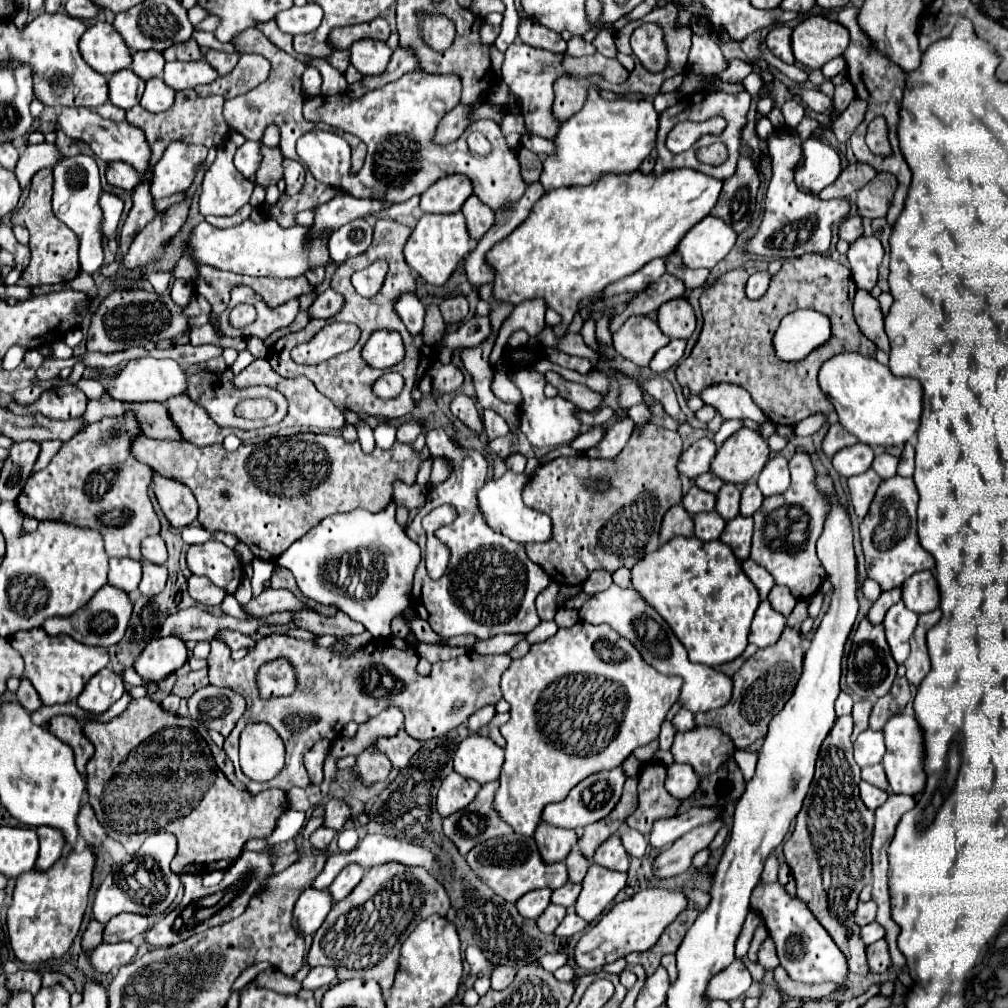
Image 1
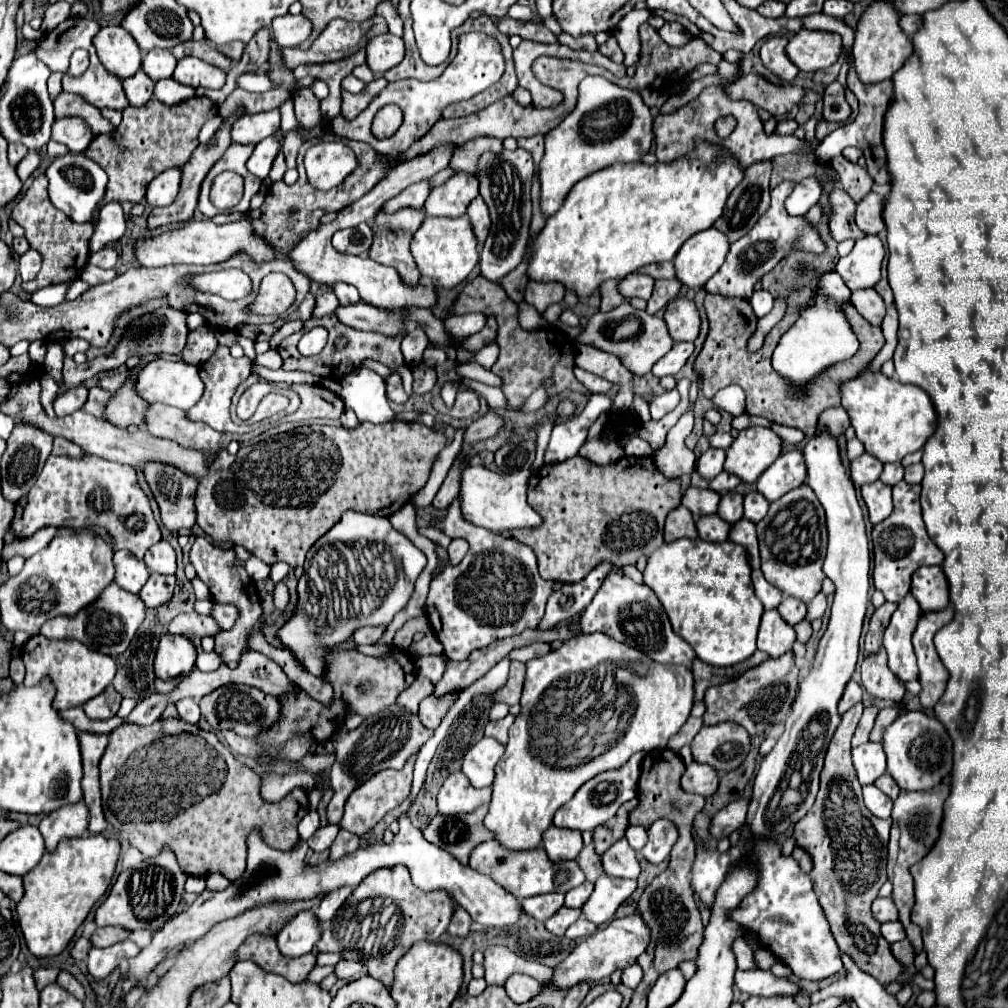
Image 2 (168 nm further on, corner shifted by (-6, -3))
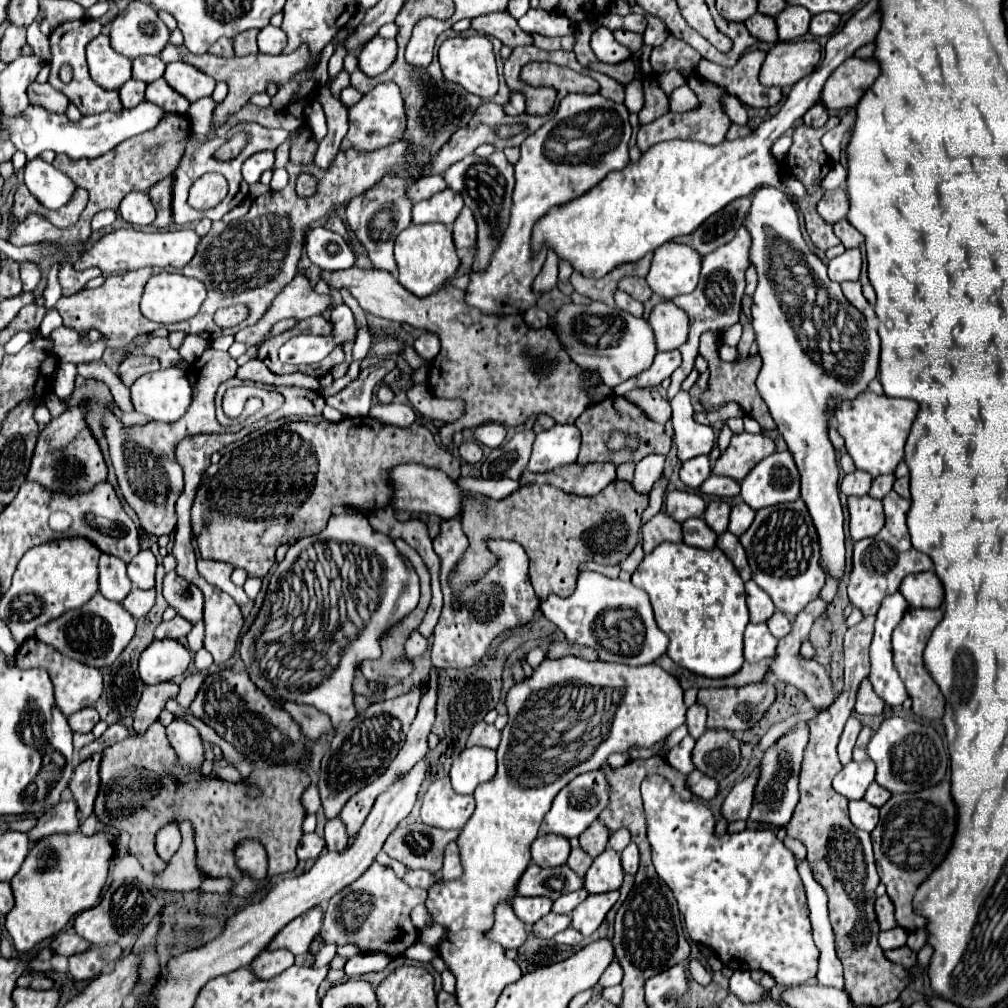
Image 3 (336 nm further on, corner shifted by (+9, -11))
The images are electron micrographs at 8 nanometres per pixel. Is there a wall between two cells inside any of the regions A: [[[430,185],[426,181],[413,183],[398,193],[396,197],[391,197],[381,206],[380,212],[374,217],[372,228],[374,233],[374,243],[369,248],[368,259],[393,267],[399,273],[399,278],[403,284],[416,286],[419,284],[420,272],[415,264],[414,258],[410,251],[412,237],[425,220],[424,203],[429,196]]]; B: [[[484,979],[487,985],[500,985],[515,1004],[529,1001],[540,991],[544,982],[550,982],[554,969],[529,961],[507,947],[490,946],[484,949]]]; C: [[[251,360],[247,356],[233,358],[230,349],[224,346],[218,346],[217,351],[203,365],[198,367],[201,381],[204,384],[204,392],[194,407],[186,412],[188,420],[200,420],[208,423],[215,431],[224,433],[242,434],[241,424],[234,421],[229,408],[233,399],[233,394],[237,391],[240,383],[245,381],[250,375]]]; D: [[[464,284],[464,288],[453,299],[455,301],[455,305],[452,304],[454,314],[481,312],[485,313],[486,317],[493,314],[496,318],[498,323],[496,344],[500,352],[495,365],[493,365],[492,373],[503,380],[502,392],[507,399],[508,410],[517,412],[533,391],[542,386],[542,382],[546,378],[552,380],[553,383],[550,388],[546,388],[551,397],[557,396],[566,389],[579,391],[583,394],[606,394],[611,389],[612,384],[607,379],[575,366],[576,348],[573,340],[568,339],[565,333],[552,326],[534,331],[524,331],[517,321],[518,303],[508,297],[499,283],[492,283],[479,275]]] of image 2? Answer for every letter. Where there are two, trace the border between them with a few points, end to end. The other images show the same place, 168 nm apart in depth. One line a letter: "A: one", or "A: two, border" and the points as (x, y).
A: two, border (422, 209), (406, 207), (390, 213), (380, 212)
B: two, border (542, 983), (526, 973), (515, 972), (504, 982), (504, 985)
C: one
D: two, border (574, 365), (573, 375), (589, 392)

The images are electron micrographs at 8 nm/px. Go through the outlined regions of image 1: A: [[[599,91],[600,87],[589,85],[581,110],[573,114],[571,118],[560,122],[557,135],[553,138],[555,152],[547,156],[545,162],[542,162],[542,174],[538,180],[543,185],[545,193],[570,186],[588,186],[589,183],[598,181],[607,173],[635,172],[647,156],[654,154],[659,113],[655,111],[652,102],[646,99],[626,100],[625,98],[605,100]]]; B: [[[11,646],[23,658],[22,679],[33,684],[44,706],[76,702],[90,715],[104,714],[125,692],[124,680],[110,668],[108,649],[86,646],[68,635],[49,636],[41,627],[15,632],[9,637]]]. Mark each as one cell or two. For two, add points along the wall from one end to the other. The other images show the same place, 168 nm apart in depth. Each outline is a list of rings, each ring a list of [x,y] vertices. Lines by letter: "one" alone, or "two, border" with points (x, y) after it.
A: one
B: two, border (108, 666), (101, 669), (84, 685), (74, 699), (75, 701)

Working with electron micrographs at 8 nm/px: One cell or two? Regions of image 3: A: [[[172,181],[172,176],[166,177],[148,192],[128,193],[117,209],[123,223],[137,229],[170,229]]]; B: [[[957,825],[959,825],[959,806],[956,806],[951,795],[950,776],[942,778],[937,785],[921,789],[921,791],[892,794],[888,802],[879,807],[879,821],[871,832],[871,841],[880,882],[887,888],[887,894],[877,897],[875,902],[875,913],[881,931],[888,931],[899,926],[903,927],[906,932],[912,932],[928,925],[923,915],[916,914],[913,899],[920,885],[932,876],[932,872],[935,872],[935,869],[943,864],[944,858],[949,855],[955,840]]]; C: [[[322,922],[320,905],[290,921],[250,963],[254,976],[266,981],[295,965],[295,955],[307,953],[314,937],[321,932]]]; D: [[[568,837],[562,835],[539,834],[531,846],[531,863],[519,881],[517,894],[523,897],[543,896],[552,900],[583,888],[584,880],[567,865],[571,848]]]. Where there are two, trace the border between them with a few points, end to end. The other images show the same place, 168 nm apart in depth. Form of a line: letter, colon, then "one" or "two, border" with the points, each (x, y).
A: two, border (147, 192), (148, 199), (155, 210), (153, 226)
B: two, border (887, 893), (893, 904), (894, 916), (898, 925)
C: two, border (266, 950), (273, 951), (277, 948), (285, 948), (294, 955)
D: two, border (531, 862), (543, 867), (566, 864)

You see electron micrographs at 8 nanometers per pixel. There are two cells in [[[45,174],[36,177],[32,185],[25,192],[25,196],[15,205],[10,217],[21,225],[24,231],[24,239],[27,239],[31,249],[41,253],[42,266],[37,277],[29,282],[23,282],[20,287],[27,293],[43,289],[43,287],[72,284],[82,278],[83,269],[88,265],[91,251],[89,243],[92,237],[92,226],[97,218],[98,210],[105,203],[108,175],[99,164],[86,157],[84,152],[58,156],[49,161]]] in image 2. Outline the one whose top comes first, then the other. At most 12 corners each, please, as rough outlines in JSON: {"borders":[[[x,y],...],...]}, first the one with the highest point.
{"borders":[[[84,152],[58,156],[45,172],[52,205],[93,224],[108,175]],[[45,174],[10,217],[41,253],[27,293],[82,278],[93,224],[52,205]]]}

